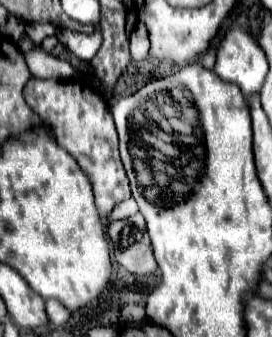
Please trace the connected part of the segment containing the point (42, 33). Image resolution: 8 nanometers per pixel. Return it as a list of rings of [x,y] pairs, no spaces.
[[[32,23],[25,27],[25,29],[31,29],[31,40],[34,43],[41,44],[42,41],[51,35],[55,35],[57,28],[52,24],[40,24],[40,23]]]

